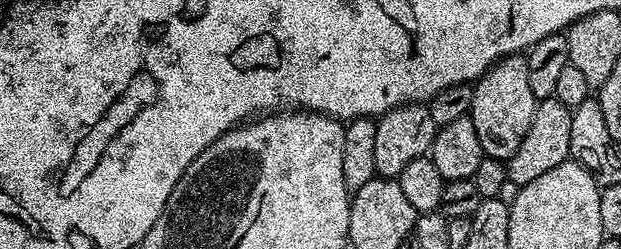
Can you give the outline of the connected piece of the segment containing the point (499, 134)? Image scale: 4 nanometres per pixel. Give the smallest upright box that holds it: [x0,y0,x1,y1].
[468,54,535,162]

